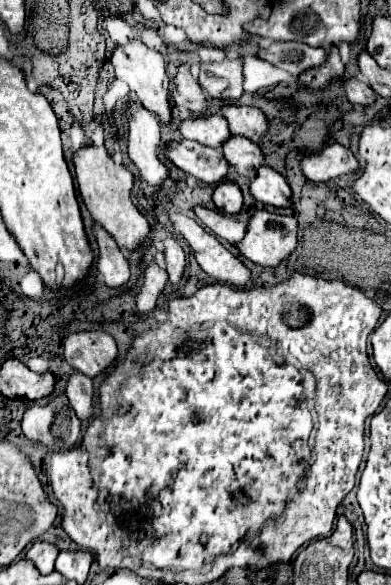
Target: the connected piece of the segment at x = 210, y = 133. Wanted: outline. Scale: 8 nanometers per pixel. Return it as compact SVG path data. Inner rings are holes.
M221 115L183 119L179 131L185 139L191 139L191 141L197 141L201 145L213 147L217 151L223 151L225 141L229 141L233 137L225 117L221 117Z

